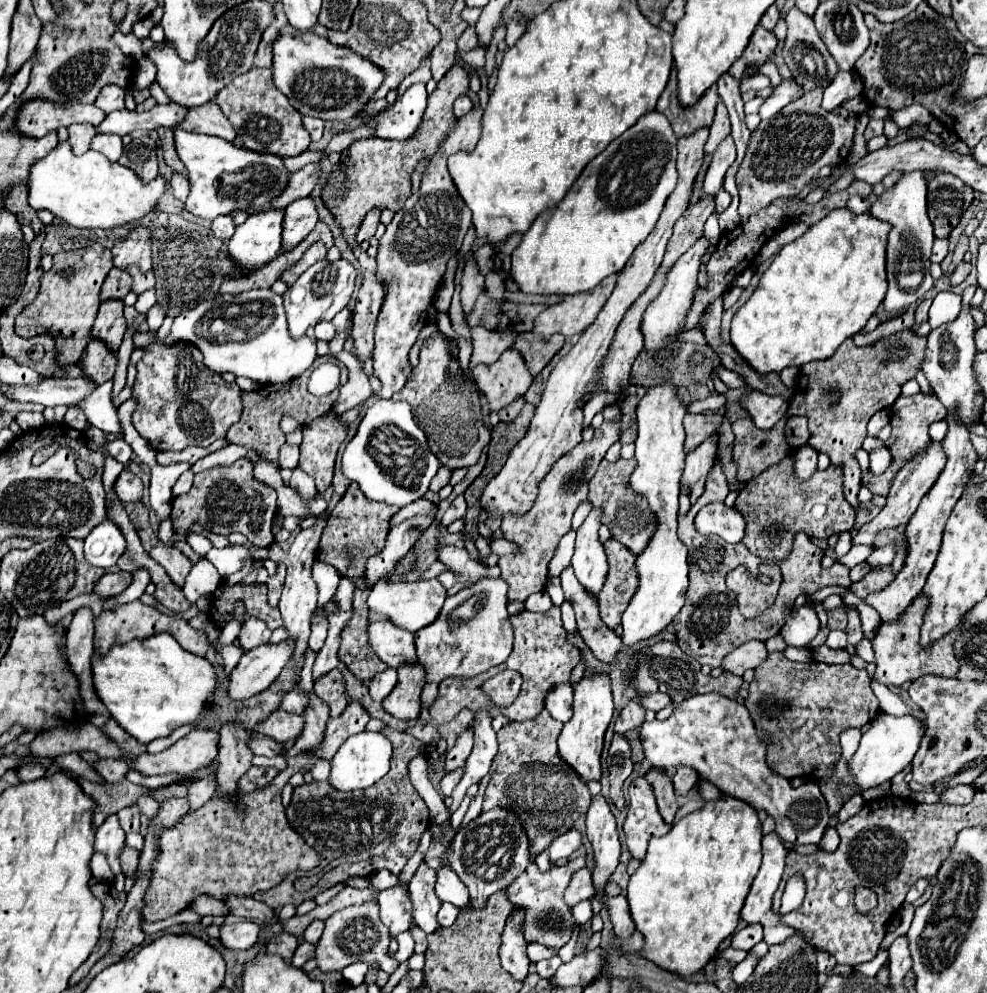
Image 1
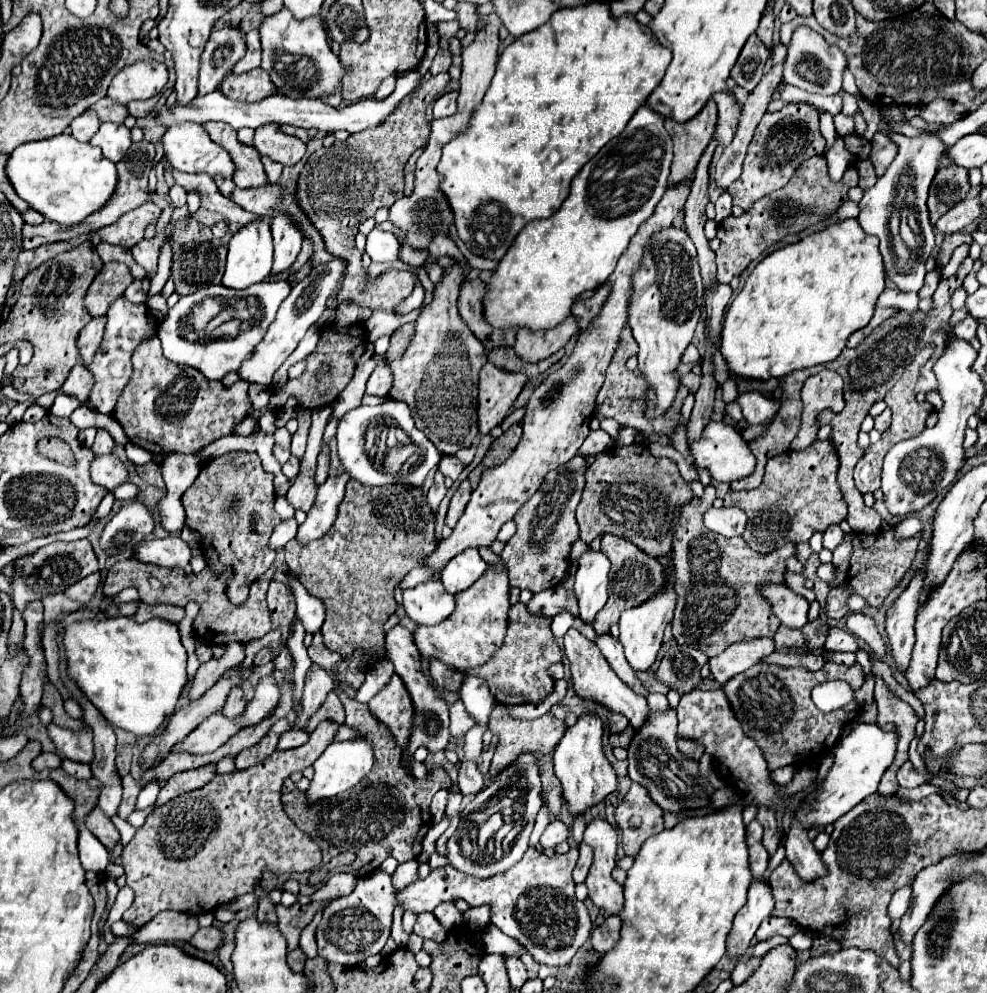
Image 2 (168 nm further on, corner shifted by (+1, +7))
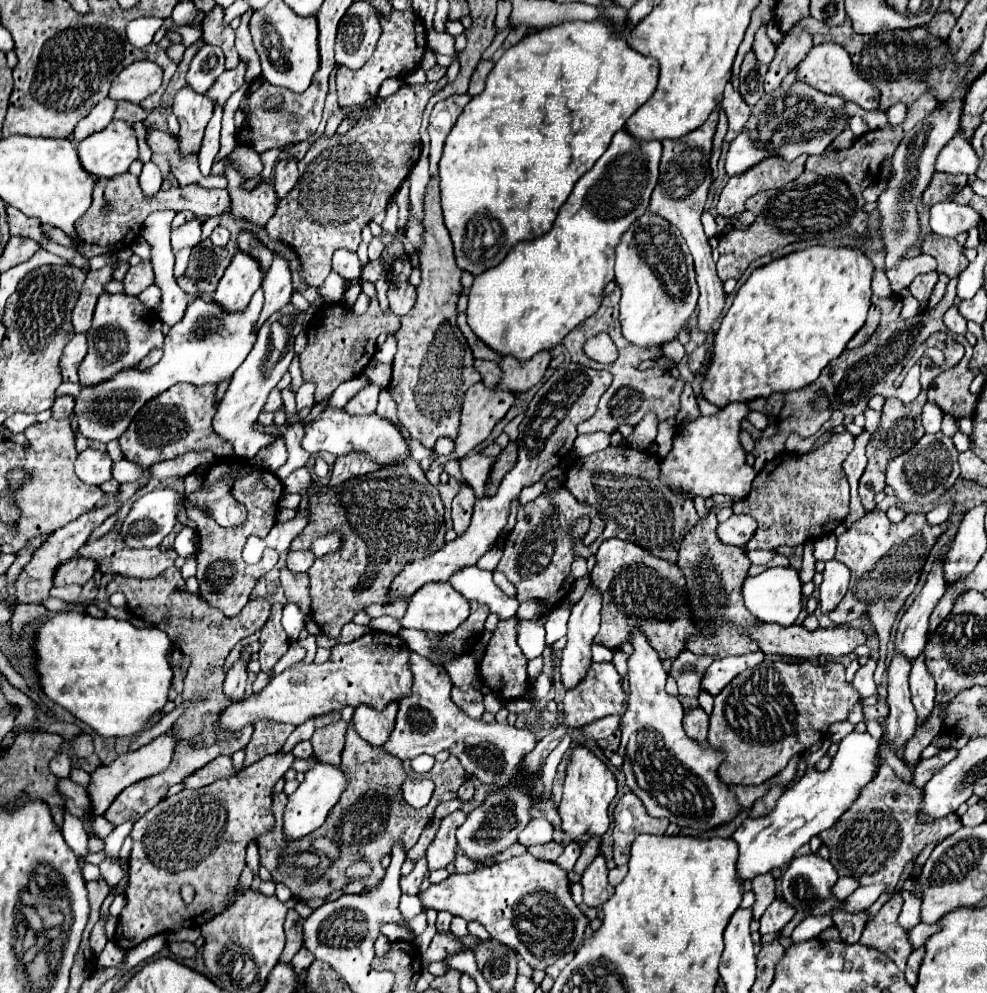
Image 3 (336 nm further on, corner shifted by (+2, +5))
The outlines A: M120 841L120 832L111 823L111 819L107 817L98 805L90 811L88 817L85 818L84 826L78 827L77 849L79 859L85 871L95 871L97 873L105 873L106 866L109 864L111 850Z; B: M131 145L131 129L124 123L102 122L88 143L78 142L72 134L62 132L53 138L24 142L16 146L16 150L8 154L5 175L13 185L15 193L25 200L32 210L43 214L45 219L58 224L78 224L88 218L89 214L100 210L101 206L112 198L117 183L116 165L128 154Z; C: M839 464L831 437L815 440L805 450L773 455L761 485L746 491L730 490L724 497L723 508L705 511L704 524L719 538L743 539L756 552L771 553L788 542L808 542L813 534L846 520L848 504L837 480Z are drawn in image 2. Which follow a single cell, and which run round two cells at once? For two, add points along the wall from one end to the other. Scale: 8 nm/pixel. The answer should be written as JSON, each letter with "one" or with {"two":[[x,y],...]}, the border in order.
{"A":{"two":[[84,824],[96,839],[109,853]]},"B":{"two":[[87,143],[97,146],[105,157],[116,164]]},"C":{"two":[[724,507],[735,506],[745,514],[747,521],[741,537]]}}

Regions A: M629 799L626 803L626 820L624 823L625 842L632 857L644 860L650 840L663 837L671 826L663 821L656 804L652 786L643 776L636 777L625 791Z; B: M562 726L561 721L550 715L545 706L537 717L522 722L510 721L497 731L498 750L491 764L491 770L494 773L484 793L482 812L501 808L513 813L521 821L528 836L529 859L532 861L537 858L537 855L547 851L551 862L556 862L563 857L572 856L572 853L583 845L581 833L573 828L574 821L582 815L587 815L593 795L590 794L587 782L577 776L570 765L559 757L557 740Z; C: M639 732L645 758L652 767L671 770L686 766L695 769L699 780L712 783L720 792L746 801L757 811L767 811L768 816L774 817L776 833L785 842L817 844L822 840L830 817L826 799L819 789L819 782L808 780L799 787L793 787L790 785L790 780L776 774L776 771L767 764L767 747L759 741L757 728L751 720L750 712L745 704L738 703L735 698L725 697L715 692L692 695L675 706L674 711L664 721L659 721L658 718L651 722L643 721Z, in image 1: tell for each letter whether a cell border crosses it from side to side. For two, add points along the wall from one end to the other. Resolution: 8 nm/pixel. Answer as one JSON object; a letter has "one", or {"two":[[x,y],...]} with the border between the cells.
{"A":"one","B":{"two":[[572,828],[559,834],[549,844],[547,850]]},"C":"one"}

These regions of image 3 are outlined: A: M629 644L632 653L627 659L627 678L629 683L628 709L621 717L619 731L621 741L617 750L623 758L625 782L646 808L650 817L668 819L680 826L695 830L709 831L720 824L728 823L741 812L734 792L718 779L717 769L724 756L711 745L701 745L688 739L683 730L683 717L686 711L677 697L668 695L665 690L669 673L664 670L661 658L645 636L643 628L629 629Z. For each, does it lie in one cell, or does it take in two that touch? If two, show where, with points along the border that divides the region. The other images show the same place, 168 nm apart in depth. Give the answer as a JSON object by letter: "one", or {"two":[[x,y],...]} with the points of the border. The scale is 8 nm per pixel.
{"A":"one"}

